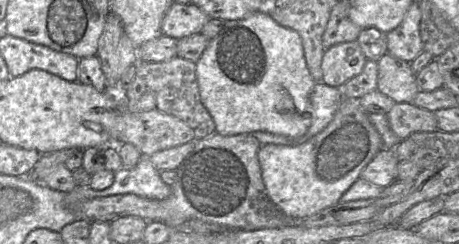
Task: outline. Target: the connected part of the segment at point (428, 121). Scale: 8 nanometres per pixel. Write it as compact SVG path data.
M395 103L386 116L391 130L400 140L416 132L438 130L434 113L412 103Z

